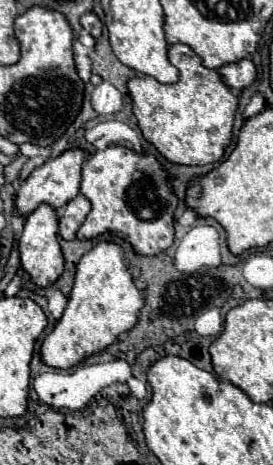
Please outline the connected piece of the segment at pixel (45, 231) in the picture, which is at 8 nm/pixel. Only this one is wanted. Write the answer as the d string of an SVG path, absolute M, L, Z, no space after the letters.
M41 204L35 208L27 218L23 226L23 234L19 240L19 254L21 254L21 266L31 276L31 282L39 288L49 288L55 284L55 280L63 272L63 254L57 242L57 216L51 206Z

